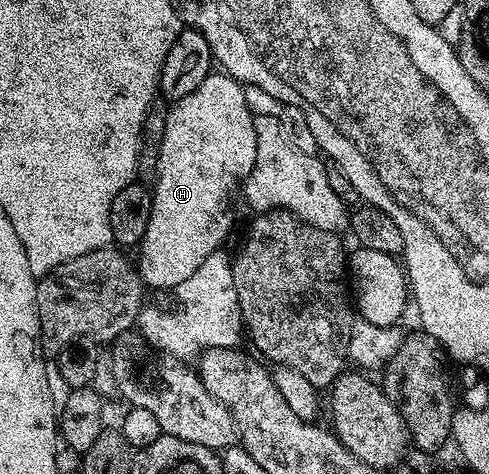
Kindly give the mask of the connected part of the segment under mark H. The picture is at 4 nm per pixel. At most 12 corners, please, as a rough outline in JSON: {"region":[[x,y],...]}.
{"region":[[211,72],[166,112],[147,287],[174,292],[230,234],[256,164],[246,86]]}

